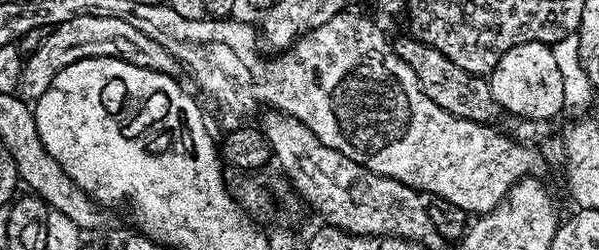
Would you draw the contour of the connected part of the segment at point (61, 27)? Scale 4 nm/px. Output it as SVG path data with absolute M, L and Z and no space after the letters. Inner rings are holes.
M80 16L49 28L47 42L43 42L34 52L28 53L21 65L19 92L26 101L35 102L51 86L55 74L67 66L87 58L115 58L131 62L131 66L143 66L143 70L162 72L176 77L179 72L177 60L155 38L147 38L143 30L135 30L131 22L123 18L99 18L98 16Z

